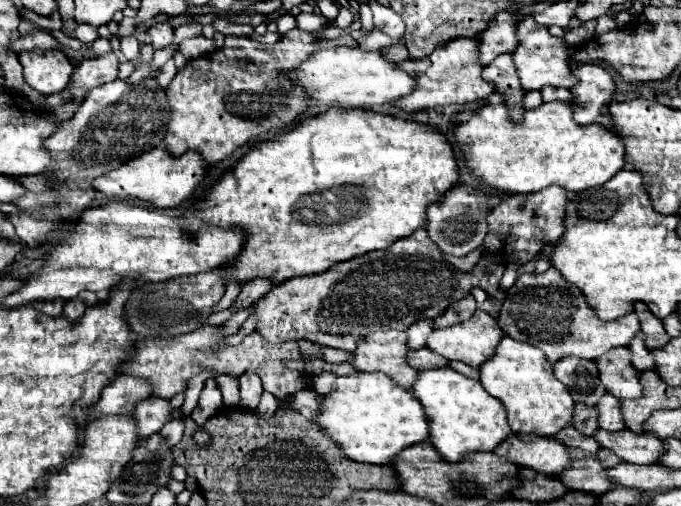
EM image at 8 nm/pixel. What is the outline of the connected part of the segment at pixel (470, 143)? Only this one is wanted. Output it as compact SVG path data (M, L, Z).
M548 102L526 110L518 124L508 118L504 104L486 104L468 122L458 124L454 134L468 160L470 174L478 178L480 188L492 192L532 194L556 184L574 194L608 182L624 166L622 140L600 124L574 124L570 102Z

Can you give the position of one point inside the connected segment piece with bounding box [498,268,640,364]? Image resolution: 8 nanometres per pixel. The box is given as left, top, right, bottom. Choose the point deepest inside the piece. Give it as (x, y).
(540, 310)

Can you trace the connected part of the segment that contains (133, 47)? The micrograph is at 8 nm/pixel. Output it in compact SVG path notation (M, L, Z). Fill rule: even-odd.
M126 36L122 38L122 46L120 46L122 54L126 56L126 60L136 60L140 56L140 42L136 36Z

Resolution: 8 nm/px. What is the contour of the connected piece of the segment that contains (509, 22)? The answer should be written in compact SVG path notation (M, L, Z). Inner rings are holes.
M500 12L490 20L488 28L480 32L480 66L488 66L498 54L512 54L518 46L514 40L514 12Z

